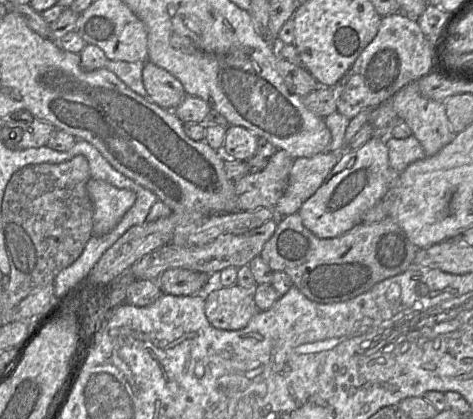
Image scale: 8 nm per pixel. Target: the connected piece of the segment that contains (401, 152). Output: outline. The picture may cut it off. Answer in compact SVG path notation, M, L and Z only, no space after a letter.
M414 135L404 139L378 138L385 142L388 148L389 166L398 173L411 163L426 157L425 152Z

